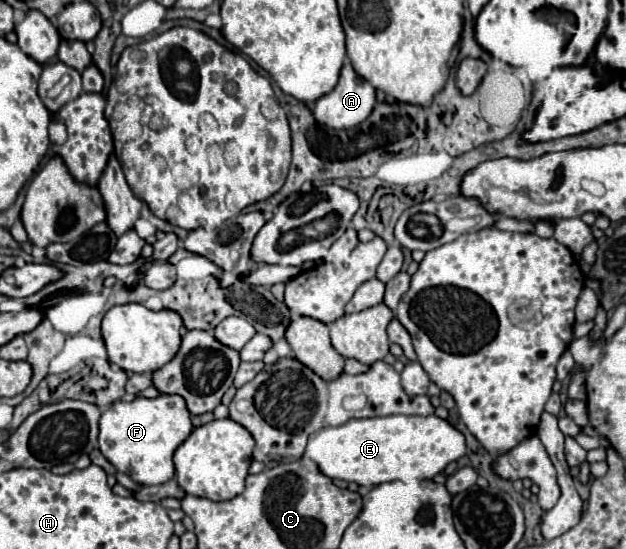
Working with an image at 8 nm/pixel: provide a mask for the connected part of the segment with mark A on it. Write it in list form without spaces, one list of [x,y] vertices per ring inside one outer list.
[[[346,61],[338,85],[316,101],[314,117],[318,123],[334,129],[350,129],[362,123],[374,109],[374,87],[354,73]]]

